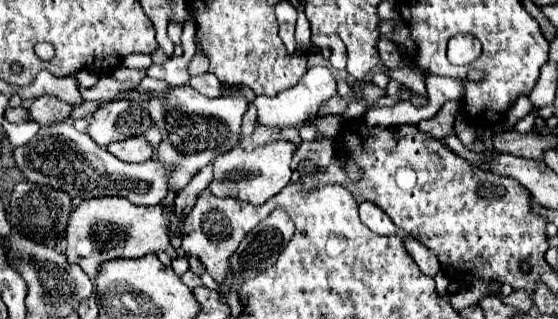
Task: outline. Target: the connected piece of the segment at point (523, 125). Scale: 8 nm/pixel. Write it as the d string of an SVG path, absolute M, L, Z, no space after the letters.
M532 112L532 114L528 114L526 118L518 120L518 124L514 126L514 130L516 130L516 132L520 132L520 134L528 134L528 132L532 132L536 116L538 116L538 114L536 114L536 112Z

